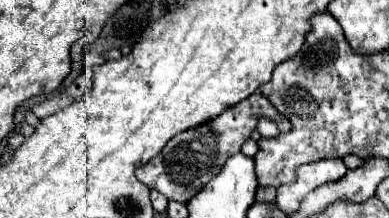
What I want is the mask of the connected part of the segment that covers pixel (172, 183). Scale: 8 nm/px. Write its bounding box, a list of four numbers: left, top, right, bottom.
[136,92,290,202]

